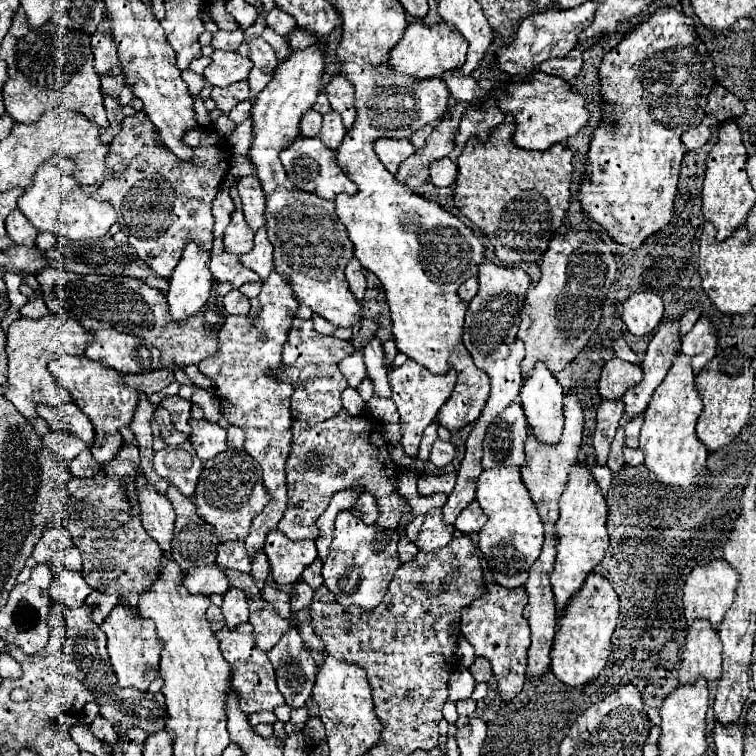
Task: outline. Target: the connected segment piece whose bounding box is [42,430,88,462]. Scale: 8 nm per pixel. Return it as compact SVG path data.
M52 430L52 432L46 434L42 440L44 440L44 444L46 444L48 448L56 450L56 458L60 458L60 460L64 460L64 462L70 462L74 456L78 456L82 450L88 448L80 438L68 434L68 432L54 432L54 430Z

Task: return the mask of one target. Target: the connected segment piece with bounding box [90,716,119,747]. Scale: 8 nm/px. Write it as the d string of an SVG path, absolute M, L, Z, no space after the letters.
M98 716L98 718L90 724L90 728L92 728L92 734L94 734L98 740L103 740L112 747L119 739L118 734L116 734L114 728L112 728L112 724L110 724L104 716Z

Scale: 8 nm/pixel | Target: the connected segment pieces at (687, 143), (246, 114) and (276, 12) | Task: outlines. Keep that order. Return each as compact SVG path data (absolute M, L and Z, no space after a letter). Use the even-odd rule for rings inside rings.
M700 124L692 130L686 130L682 134L682 144L686 150L696 150L696 148L704 146L708 140L710 140L710 130L704 124Z
M248 100L240 102L238 106L234 106L230 112L228 112L228 118L234 122L234 124L240 124L244 120L250 118L250 110L252 110L252 104Z
M274 6L266 14L266 26L272 28L274 32L278 32L280 36L288 36L296 28L296 20L292 20L292 16L288 16L288 12L280 12L280 8Z

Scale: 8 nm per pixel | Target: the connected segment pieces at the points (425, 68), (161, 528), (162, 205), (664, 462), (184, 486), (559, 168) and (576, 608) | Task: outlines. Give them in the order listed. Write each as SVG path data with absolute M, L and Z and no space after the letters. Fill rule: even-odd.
M442 20L432 26L408 24L402 40L390 52L388 64L392 70L410 74L418 80L434 78L434 76L442 76L448 70L460 68L460 64L464 62L464 56L466 56L466 48L468 48L468 44L464 44L464 38L460 36L460 32L452 32L452 28L448 28L448 24L444 24Z
M144 476L136 478L138 498L142 508L142 524L146 532L158 542L162 552L170 552L172 532L174 532L174 510L168 498L160 496Z
M146 114L126 116L106 156L110 178L92 194L96 200L114 206L120 230L128 236L136 254L168 280L188 242L196 242L204 250L212 248L212 200L226 178L230 156L228 140L218 136L214 128L208 130L208 126L192 128L184 142L194 152L192 160L176 160L170 150L160 148Z
M676 352L676 360L668 370L662 384L654 390L654 396L644 412L644 424L640 430L640 450L644 452L646 468L652 470L664 486L678 492L696 492L694 484L698 476L706 472L706 446L696 438L694 426L702 412L702 396L694 384L692 362L688 356Z
M184 442L176 448L164 448L154 454L154 470L158 476L166 478L170 484L180 488L188 498L194 498L196 482L202 470L202 460L196 456L190 442Z
M514 122L502 123L492 130L486 144L472 142L472 140L466 144L464 152L458 156L458 162L456 162L458 178L456 178L456 192L454 192L456 208L466 218L470 218L484 236L488 236L490 244L494 246L496 258L506 266L512 266L518 262L538 264L540 256L548 250L548 242L564 224L564 216L570 208L568 186L572 177L572 152L562 144L554 144L544 152L522 150L512 144L515 128Z
M588 574L584 586L568 600L564 610L558 614L558 628L550 652L550 670L566 686L580 688L592 682L610 656L610 638L614 634L620 616L620 598L610 582L600 574Z

